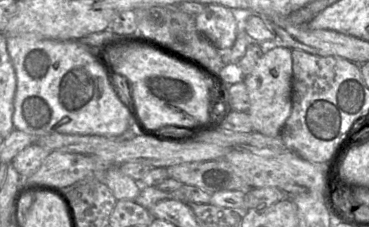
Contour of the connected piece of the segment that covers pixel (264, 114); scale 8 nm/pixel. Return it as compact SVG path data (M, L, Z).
M276 45L267 49L254 69L244 78L250 106L247 114L250 117L253 131L266 136L279 136L292 109L292 50Z

